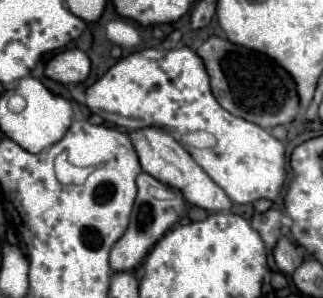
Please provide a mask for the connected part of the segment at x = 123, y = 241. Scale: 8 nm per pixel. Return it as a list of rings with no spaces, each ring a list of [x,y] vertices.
[[[140,173],[136,179],[138,185],[138,197],[134,203],[134,211],[130,217],[130,225],[126,233],[118,239],[118,243],[110,251],[110,269],[112,273],[122,273],[122,271],[134,271],[146,257],[146,253],[154,247],[154,243],[178,221],[180,213],[184,211],[186,203],[180,191],[170,189],[156,181],[148,173]]]

